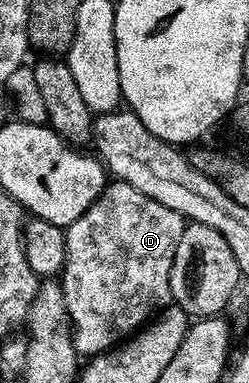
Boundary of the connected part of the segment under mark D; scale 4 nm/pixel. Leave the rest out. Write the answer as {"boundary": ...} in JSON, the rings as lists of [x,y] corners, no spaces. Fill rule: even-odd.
{"boundary":[[[116,180],[110,181],[95,204],[69,225],[65,230],[65,269],[59,275],[59,285],[78,355],[94,356],[114,349],[170,305],[171,264],[175,260],[175,248],[179,248],[179,236],[183,236],[186,225],[185,217],[179,212],[171,212],[171,208],[159,204],[159,200],[151,200],[151,196],[135,192],[131,184]]]}

